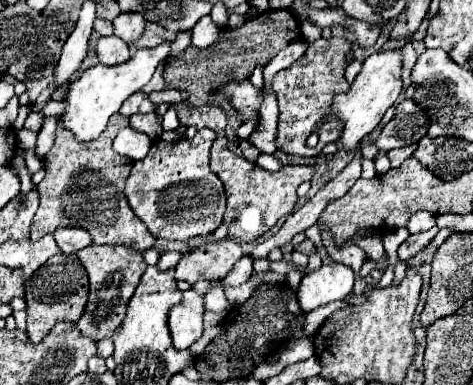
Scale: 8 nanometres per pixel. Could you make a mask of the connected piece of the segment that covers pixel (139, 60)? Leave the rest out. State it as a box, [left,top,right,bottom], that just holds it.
[62,41,170,141]

